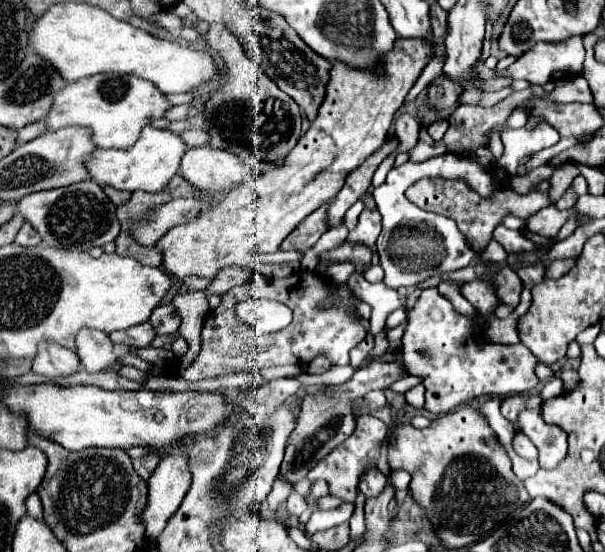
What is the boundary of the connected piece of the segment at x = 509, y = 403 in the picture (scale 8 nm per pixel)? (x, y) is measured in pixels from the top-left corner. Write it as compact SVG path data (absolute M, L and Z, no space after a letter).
M514 394L514 396L506 396L502 400L500 412L502 416L514 424L516 434L520 434L520 424L518 424L518 414L522 410L538 410L542 406L542 398L538 394L530 394L530 396L522 396L522 394Z

